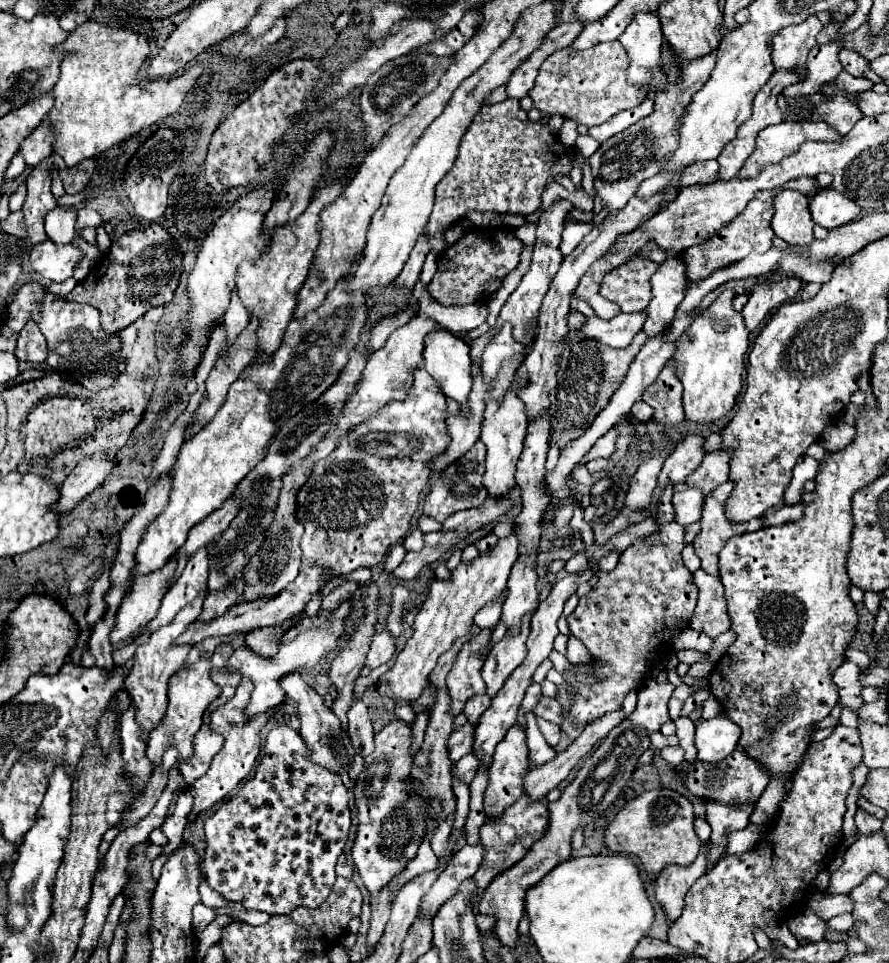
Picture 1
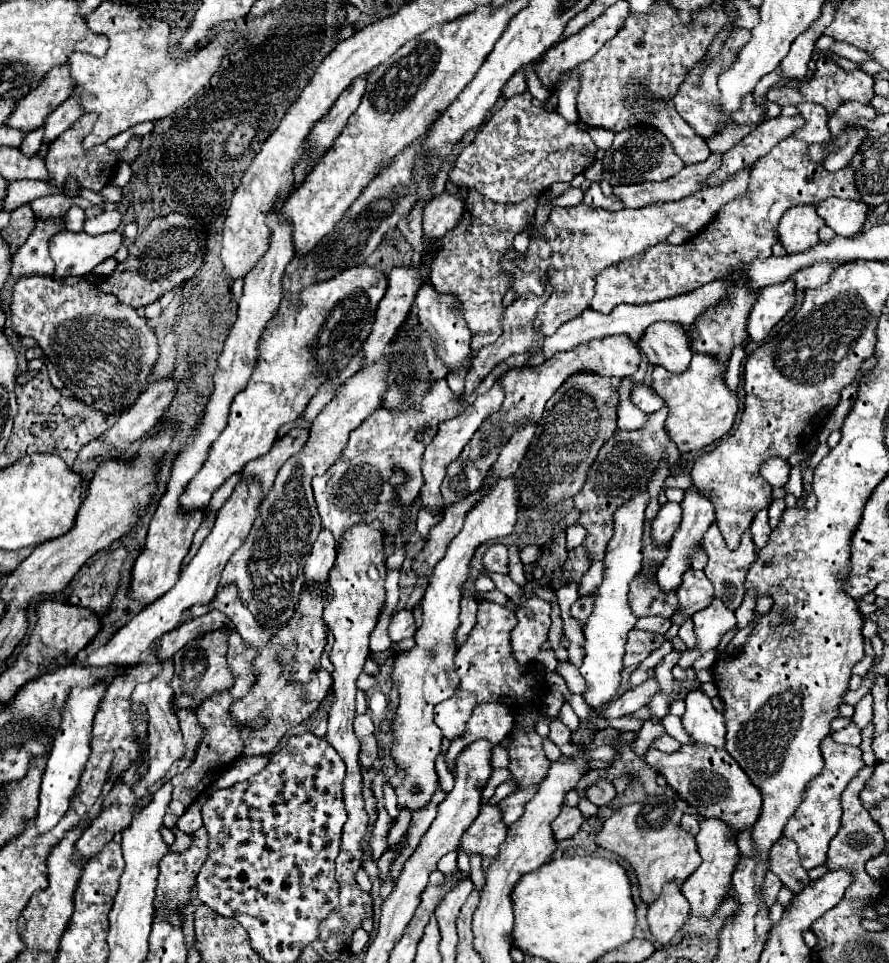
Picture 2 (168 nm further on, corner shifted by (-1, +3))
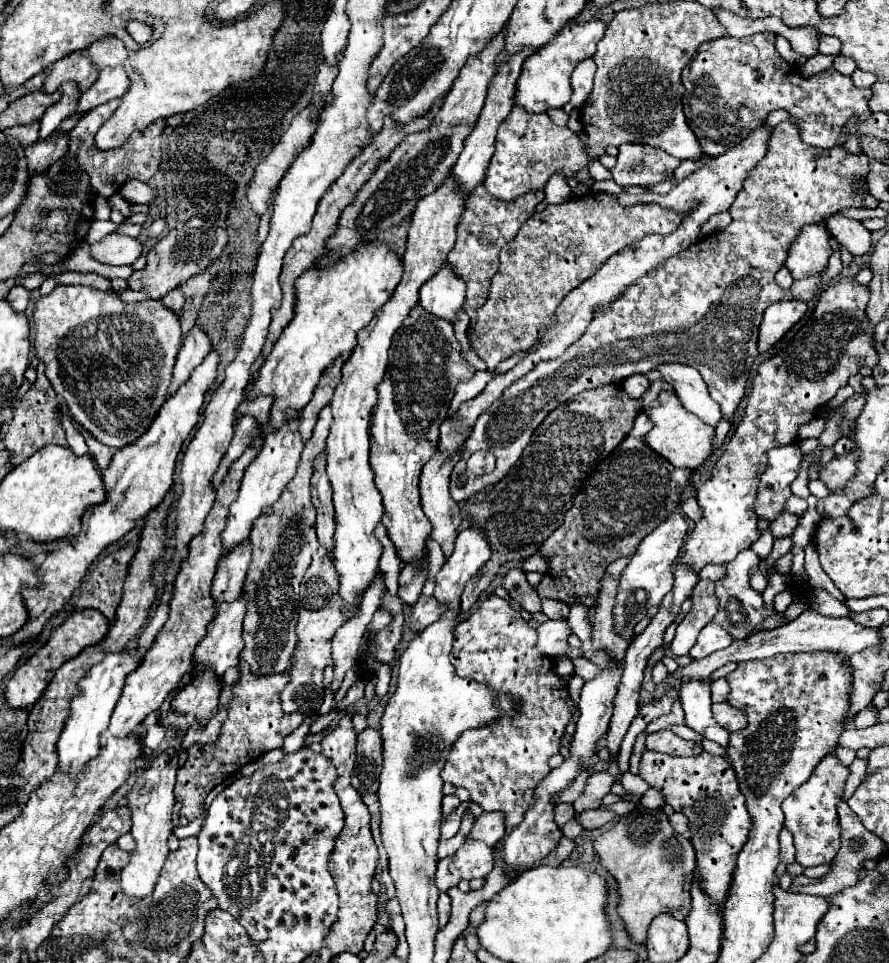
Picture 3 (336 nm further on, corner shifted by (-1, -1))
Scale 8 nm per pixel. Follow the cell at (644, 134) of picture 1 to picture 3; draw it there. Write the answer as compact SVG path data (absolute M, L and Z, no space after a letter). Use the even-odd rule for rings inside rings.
M622 144L618 146L612 178L620 186L654 186L668 180L678 166L680 160L670 158L664 150L642 144Z

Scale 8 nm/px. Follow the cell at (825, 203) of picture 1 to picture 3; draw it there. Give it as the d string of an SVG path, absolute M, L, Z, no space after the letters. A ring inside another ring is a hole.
M834 214L826 218L826 228L850 254L862 256L870 250L870 232L864 228L860 220L852 220L842 214Z

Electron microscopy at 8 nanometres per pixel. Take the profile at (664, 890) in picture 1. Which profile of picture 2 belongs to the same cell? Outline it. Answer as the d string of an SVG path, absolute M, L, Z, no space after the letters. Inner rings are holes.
M670 882L664 886L660 898L648 906L648 924L652 936L660 944L668 944L674 940L678 930L684 926L688 918L690 906L680 892L680 886Z

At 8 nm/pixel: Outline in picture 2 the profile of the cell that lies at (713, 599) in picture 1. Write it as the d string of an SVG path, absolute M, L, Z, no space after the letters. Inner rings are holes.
M718 598L692 616L694 620L694 634L696 634L696 648L688 649L682 654L678 664L682 668L690 668L694 662L708 650L716 650L720 646L722 636L736 626L736 616L730 612Z

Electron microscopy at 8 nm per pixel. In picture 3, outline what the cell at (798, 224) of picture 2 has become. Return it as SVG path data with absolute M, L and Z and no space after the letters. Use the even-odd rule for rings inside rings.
M806 224L790 244L786 268L792 278L806 278L826 268L832 254L830 232L824 224Z

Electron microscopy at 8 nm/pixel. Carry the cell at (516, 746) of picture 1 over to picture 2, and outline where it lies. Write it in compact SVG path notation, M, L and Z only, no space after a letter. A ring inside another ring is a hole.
M482 804L478 818L472 822L470 830L462 836L460 848L466 854L480 854L482 858L494 858L498 854L500 844L506 838L508 828L500 820L498 806Z

